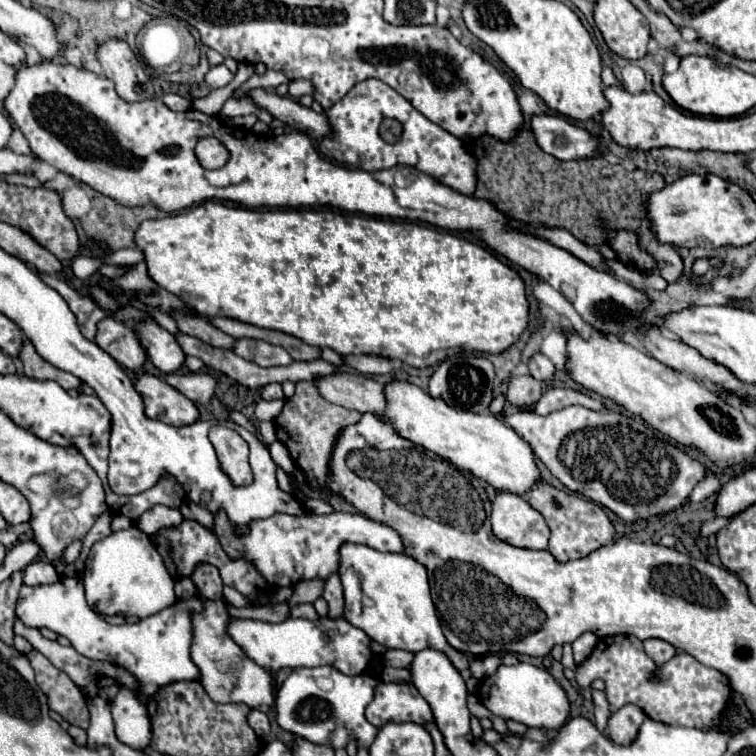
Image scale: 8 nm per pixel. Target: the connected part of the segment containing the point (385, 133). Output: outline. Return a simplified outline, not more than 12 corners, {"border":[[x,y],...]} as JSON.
{"border":[[395,119],[381,121],[383,141],[395,143],[401,125]]}

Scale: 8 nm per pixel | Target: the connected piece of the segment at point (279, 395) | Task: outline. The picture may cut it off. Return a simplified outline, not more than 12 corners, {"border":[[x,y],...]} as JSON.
{"border":[[269,383],[261,389],[261,397],[283,399],[279,383]]}

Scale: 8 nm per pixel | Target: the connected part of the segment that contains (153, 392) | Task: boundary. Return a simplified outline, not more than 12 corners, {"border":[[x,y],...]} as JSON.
{"border":[[153,375],[139,377],[145,413],[169,425],[199,417],[193,401]]}

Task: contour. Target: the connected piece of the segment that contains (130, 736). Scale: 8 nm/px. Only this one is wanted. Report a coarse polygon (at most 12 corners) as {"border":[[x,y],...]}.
{"border":[[135,691],[111,701],[117,739],[149,747],[149,715]]}

